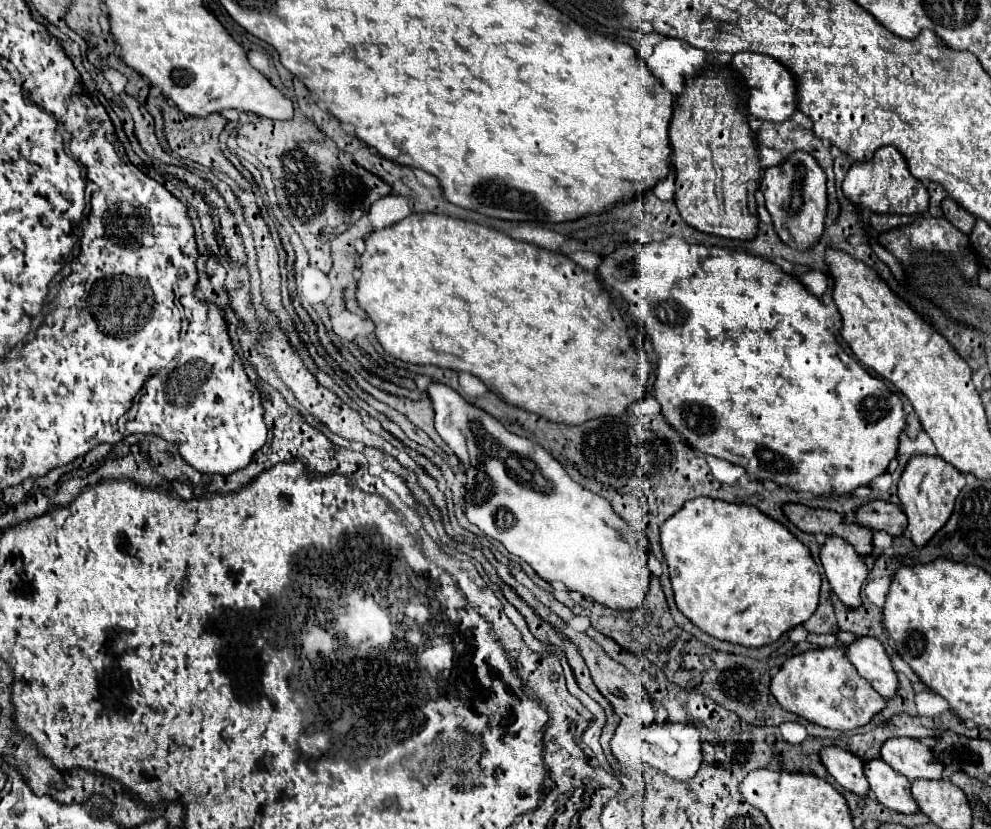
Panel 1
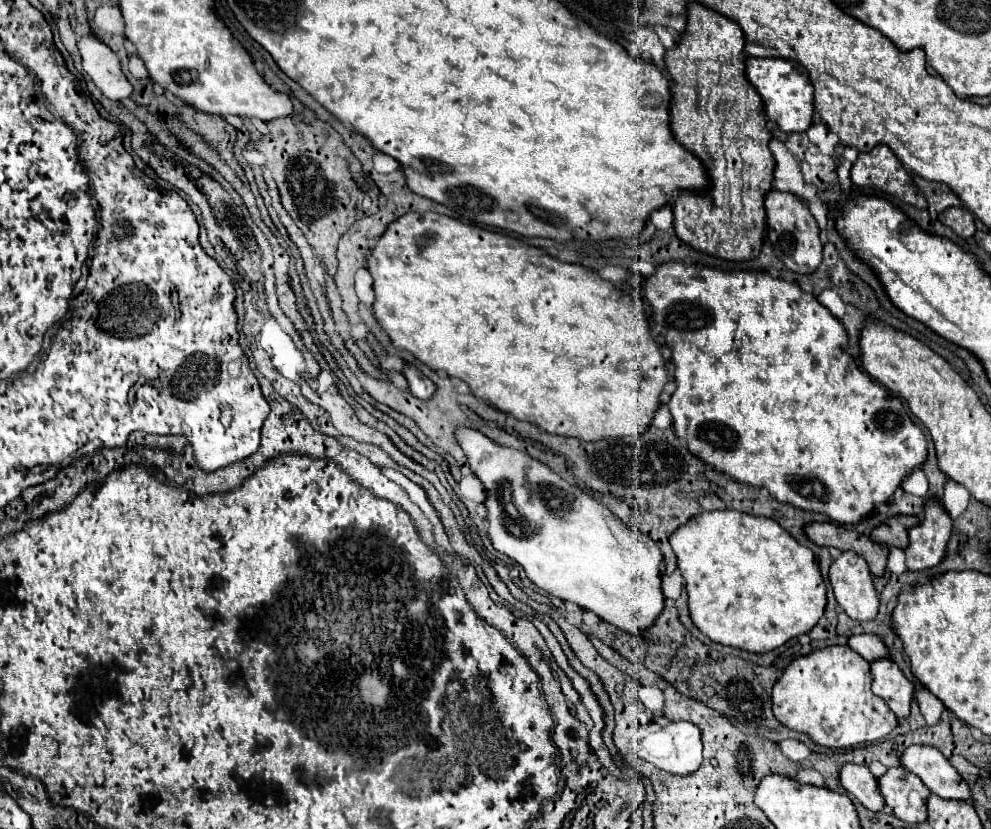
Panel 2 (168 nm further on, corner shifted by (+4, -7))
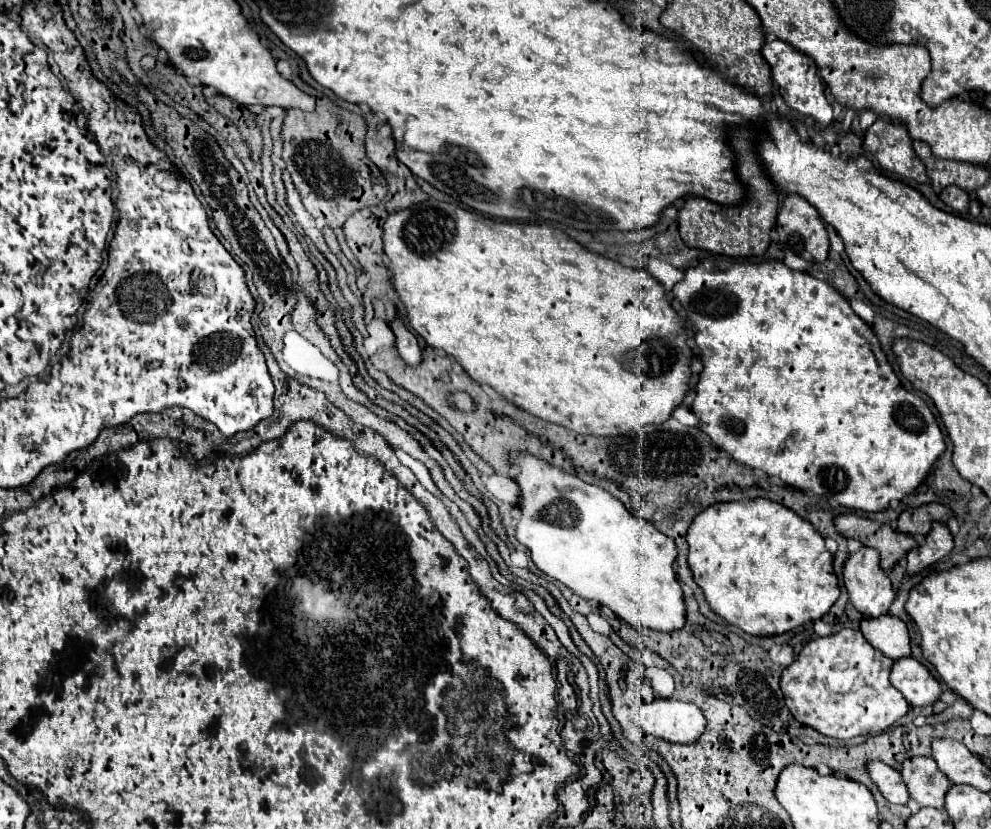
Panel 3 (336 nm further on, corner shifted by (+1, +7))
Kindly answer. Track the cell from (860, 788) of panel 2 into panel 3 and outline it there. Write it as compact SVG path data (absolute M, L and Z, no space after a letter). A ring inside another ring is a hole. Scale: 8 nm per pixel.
M871 760L871 762L867 762L867 774L875 782L875 786L879 788L883 798L889 800L891 804L905 804L909 800L901 774L895 768L891 768L883 762Z

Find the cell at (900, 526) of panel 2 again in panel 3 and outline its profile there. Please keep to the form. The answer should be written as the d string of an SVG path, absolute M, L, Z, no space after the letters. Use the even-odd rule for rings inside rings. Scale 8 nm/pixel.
M923 504L911 510L903 510L897 518L897 530L913 536L925 536L931 530L931 522L947 522L951 516L951 510L947 510L943 504Z

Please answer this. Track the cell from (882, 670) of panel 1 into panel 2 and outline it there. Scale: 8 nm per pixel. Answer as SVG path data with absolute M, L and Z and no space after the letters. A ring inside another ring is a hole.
M878 660L878 664L872 664L872 672L872 690L890 706L890 710L898 718L906 718L914 700L914 684L902 674L898 664L892 660Z

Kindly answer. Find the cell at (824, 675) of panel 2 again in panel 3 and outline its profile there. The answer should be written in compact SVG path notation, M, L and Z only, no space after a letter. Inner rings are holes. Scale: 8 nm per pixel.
M845 628L837 634L815 638L781 674L781 692L793 718L817 732L849 740L863 734L879 734L903 718L909 704L889 682L893 660L869 646L859 630Z

